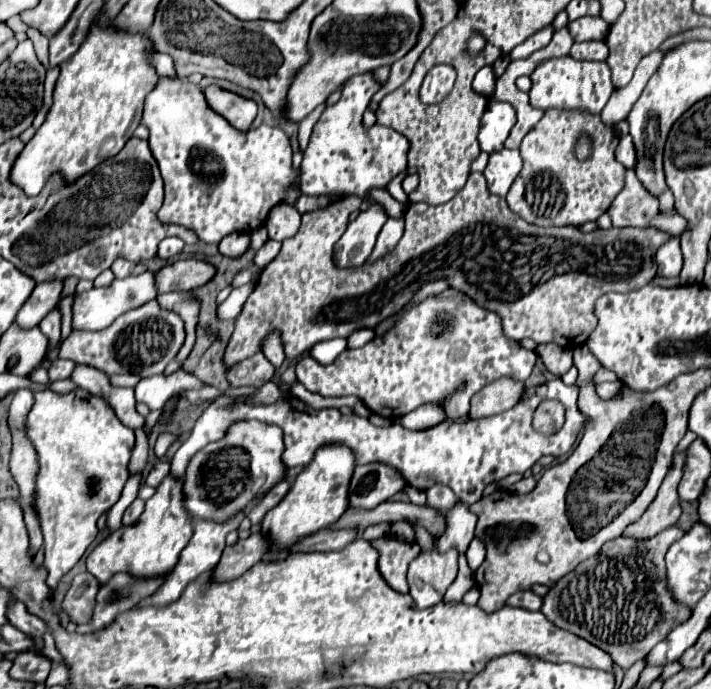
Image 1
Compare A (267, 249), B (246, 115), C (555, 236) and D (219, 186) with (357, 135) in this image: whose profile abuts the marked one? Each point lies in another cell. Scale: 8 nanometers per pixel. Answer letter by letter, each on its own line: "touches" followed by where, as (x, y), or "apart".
A: apart
B: apart
C: touches (350, 194)
D: touches (298, 182)

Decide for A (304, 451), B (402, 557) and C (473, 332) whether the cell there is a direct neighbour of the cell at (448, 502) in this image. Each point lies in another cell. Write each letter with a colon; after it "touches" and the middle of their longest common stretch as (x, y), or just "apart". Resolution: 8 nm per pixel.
A: touches (448, 487)
B: apart
C: apart

